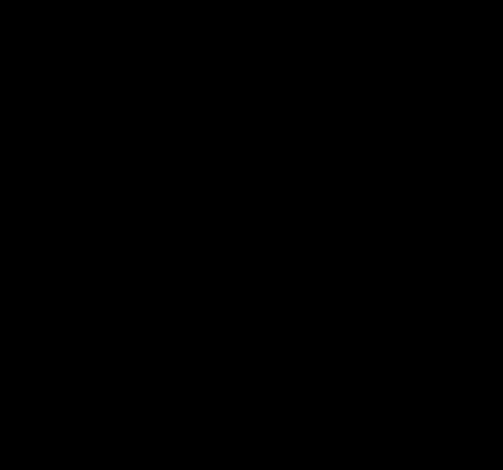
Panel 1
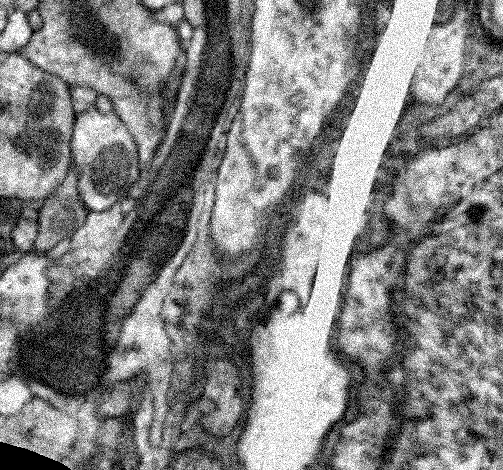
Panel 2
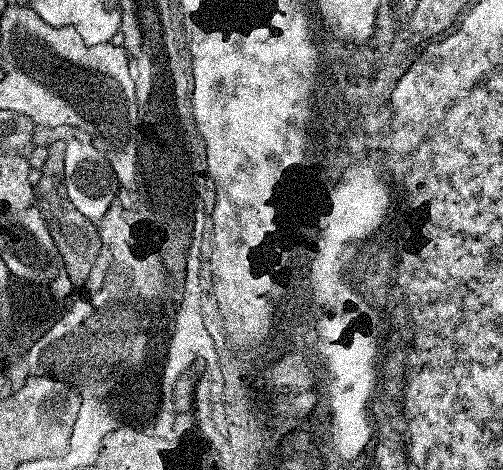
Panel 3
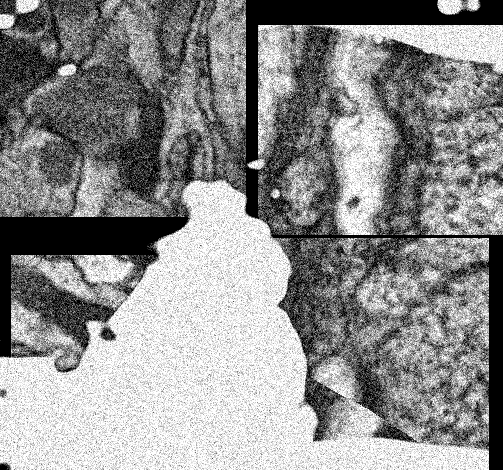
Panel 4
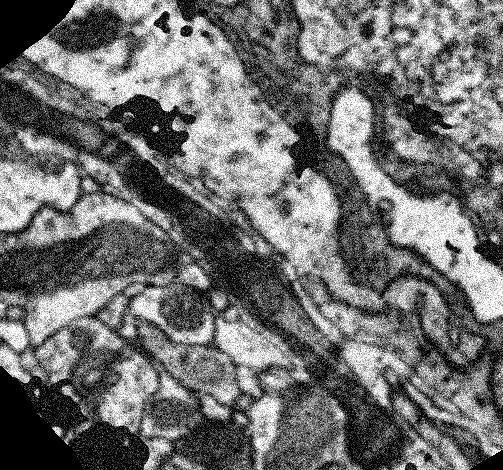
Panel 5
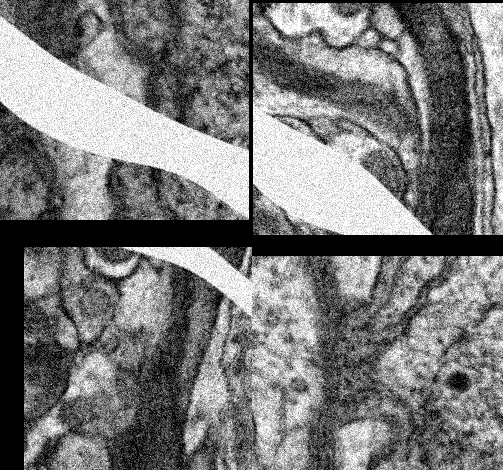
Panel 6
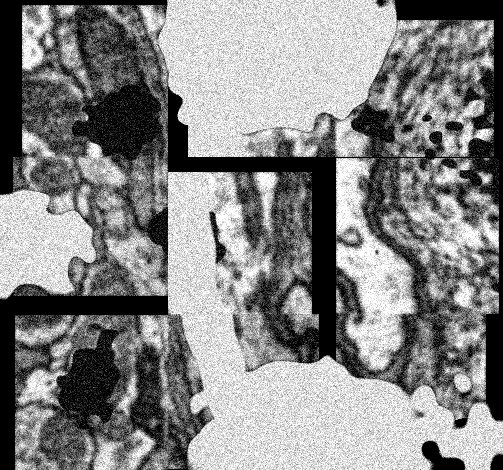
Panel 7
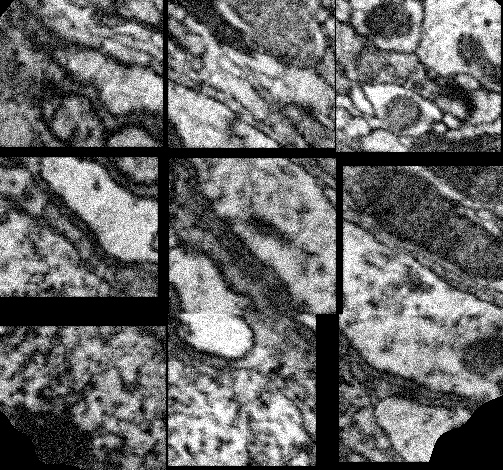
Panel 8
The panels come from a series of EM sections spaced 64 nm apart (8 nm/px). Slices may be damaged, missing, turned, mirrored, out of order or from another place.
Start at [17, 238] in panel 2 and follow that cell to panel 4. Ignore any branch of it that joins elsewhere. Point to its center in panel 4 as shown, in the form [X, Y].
[49, 48]

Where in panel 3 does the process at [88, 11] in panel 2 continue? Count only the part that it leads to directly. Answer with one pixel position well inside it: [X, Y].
[52, 77]

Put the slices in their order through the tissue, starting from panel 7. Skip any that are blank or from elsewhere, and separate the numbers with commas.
7, 8, 4, 3, 5, 6, 2

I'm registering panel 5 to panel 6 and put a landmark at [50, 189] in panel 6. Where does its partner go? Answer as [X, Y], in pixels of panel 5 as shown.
[438, 295]

